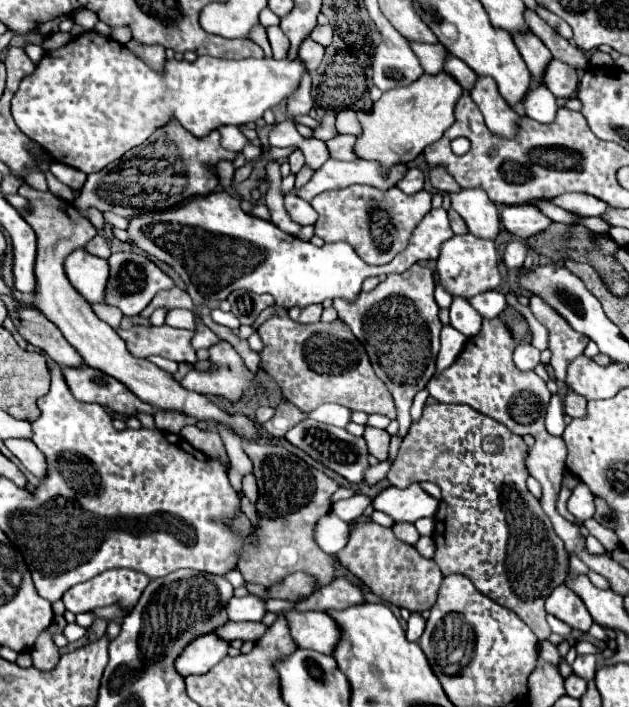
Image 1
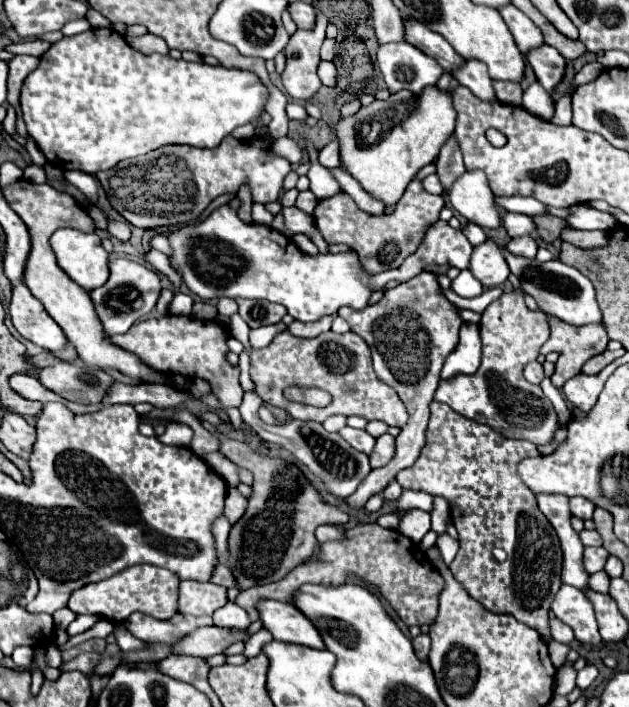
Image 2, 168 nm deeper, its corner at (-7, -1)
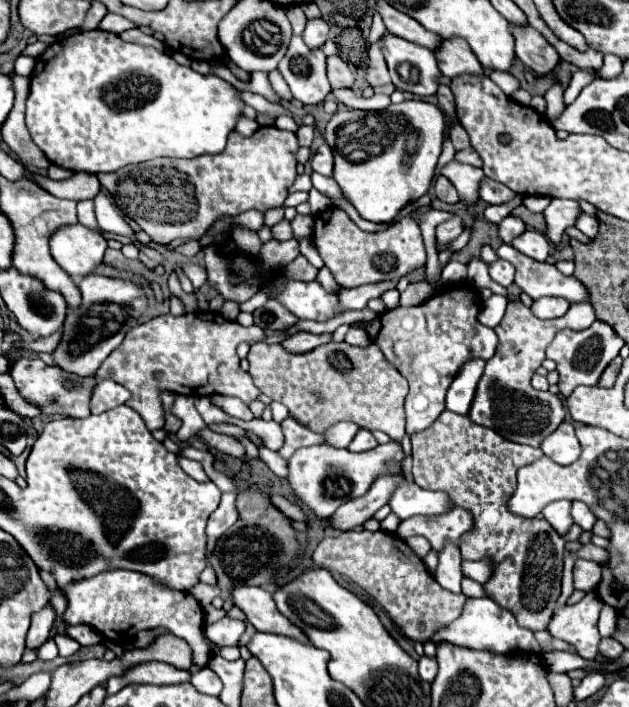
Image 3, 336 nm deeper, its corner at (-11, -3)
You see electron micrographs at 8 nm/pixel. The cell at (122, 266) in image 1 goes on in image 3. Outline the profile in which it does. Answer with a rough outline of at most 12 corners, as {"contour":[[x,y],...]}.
{"contour":[[87,275],[53,357],[95,375],[139,323],[141,285]]}

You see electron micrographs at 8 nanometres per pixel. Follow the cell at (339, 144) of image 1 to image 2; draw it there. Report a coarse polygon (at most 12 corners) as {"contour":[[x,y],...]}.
{"contour":[[339,143],[319,149],[319,163],[327,169],[339,167]]}

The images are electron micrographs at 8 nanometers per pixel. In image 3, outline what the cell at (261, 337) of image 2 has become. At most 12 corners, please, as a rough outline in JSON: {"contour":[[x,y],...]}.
{"contour":[[219,313],[133,327],[97,369],[127,387],[149,431],[159,393],[261,391],[237,345],[265,341]]}

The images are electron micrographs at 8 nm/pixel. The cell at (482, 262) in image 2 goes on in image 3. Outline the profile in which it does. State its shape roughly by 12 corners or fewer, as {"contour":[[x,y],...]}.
{"contour":[[505,259],[489,263],[495,283],[509,287],[515,267]]}

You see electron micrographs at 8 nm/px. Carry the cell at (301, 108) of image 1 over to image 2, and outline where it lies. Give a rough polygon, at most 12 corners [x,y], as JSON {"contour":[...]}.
{"contour":[[317,9],[313,31],[297,29],[285,47],[283,87],[311,99],[327,19]]}

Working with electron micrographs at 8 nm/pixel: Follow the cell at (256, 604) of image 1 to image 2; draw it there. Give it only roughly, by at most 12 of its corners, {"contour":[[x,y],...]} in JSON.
{"contour":[[227,603],[213,613],[217,627],[241,631],[249,617],[239,605]]}

